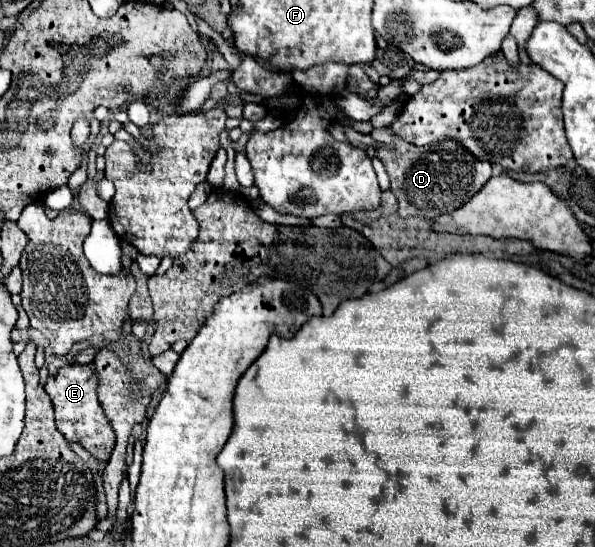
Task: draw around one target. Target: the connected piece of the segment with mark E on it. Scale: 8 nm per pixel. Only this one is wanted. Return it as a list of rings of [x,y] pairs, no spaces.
[[[90,363],[90,365],[66,365],[66,367],[62,367],[56,377],[48,377],[48,383],[44,389],[54,403],[58,431],[68,441],[78,441],[84,449],[94,453],[98,459],[106,461],[114,449],[116,437],[114,437],[114,431],[112,431],[104,411],[102,411],[102,405],[98,403],[96,387],[98,387],[98,379],[94,373],[94,365]]]

